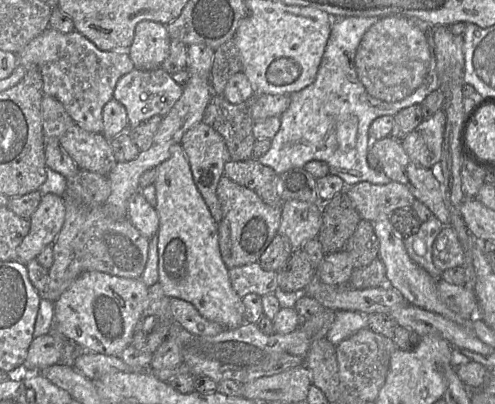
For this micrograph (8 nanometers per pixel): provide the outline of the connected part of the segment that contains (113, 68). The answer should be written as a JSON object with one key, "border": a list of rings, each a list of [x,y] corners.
{"border":[[[47,28],[17,54],[26,70],[37,67],[43,80],[43,94],[57,99],[82,129],[102,133],[103,107],[113,98],[118,80],[134,69],[127,51],[102,51],[78,31],[62,33]]]}

